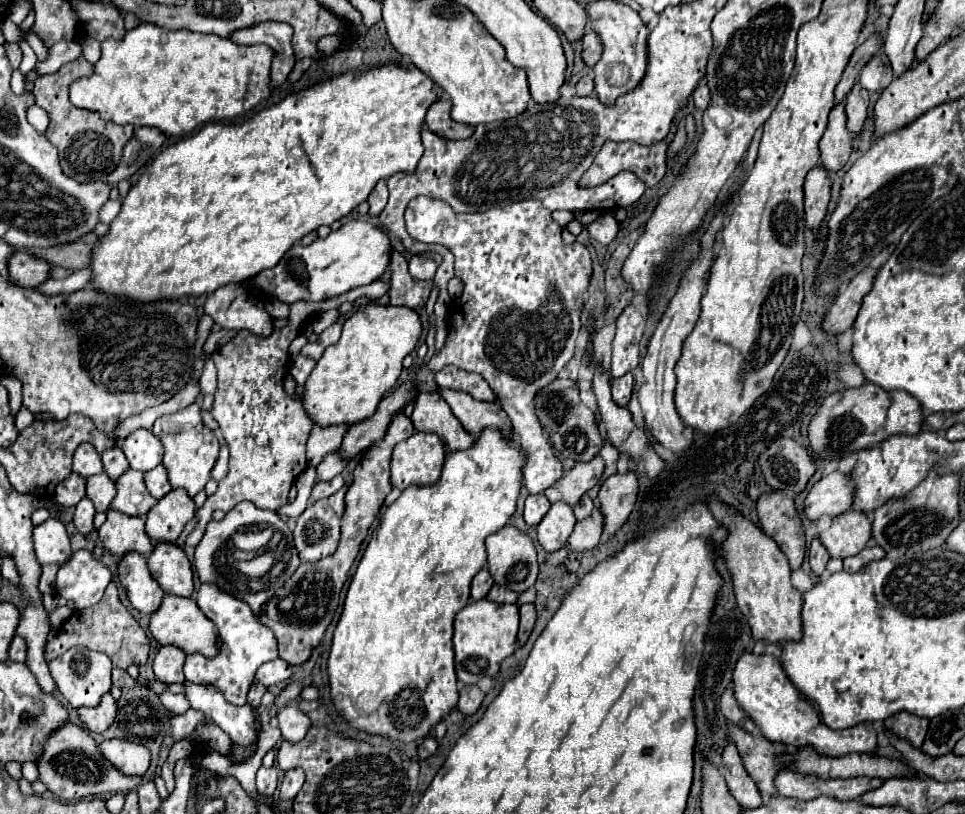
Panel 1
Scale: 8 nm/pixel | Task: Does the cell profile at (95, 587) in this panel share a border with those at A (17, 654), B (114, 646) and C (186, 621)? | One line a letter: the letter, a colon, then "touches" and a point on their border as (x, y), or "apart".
A: apart
B: touches (98, 601)
C: apart

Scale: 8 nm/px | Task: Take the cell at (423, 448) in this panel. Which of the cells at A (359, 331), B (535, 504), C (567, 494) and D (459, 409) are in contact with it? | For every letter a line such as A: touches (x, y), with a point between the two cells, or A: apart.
A: apart
B: apart
C: apart
D: apart

